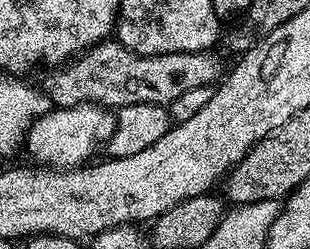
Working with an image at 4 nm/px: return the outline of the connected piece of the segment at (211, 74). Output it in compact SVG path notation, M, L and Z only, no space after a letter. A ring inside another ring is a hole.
M116 39L101 43L80 56L54 67L45 76L43 91L58 108L74 108L80 104L100 104L110 110L136 104L169 105L179 94L195 90L195 86L213 86L222 79L221 60L216 51L180 52L144 56L127 50Z

